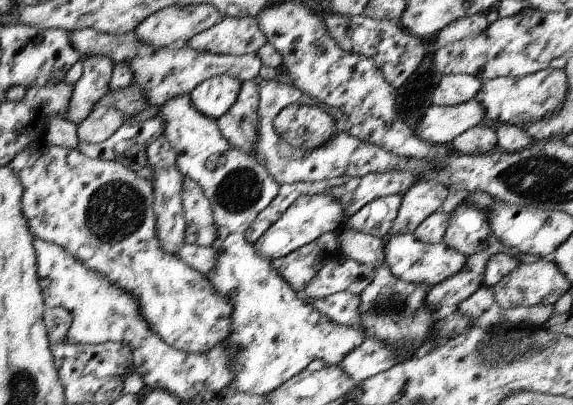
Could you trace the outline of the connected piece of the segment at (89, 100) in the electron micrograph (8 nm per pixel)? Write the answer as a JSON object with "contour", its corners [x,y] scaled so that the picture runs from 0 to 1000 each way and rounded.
{"contour":[[[152,138],[145,151],[145,188],[129,210],[115,296],[138,309],[162,274],[166,257],[192,227],[195,178],[202,160],[190,138]]]}

